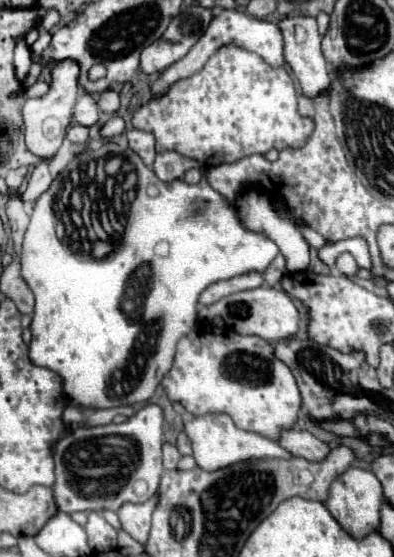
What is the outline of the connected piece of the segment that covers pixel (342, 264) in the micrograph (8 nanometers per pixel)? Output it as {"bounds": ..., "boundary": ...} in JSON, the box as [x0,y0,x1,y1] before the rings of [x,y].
{"bounds":[335,253,359,275],"boundary":[[[341,253],[341,255],[337,257],[335,267],[337,267],[341,273],[345,273],[345,275],[349,275],[349,273],[357,273],[357,269],[359,269],[359,265],[355,263],[355,259],[353,259],[351,253]]]}

